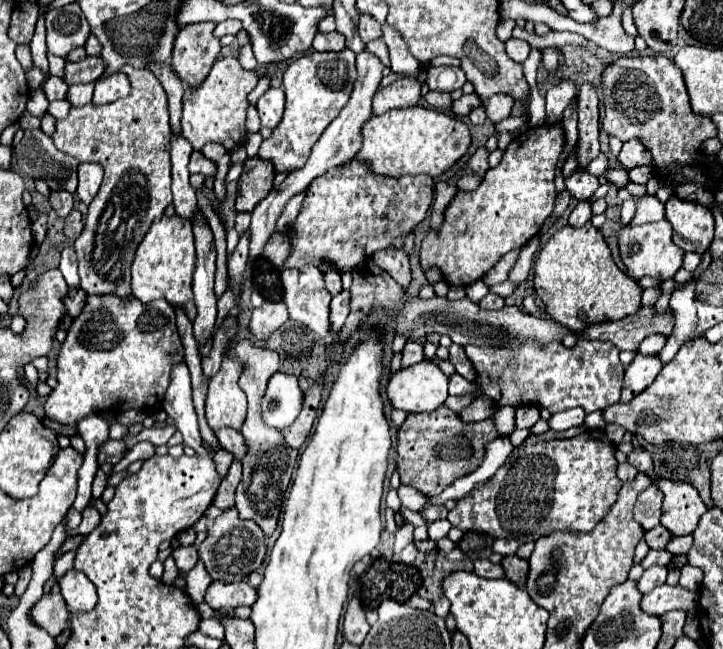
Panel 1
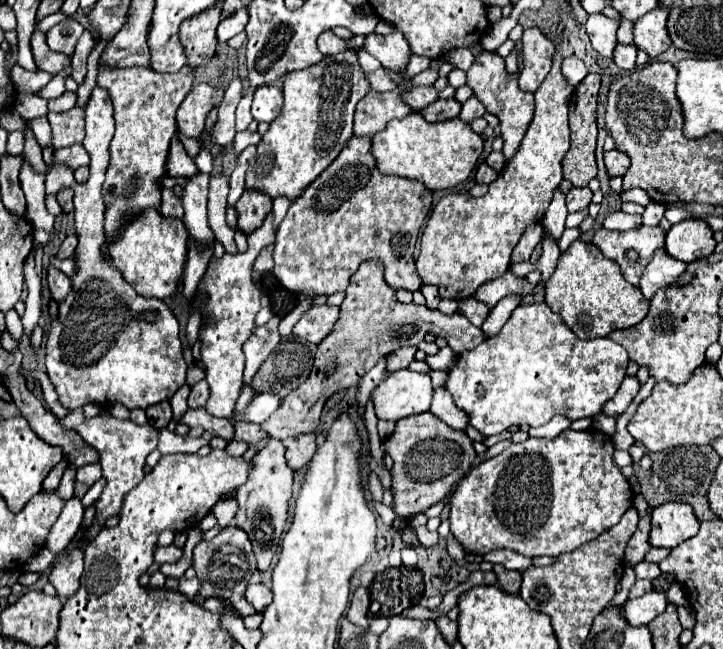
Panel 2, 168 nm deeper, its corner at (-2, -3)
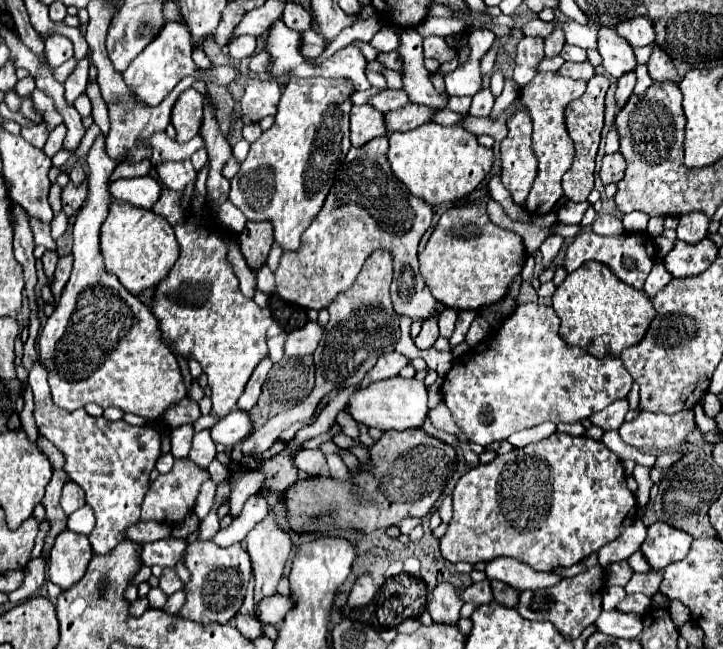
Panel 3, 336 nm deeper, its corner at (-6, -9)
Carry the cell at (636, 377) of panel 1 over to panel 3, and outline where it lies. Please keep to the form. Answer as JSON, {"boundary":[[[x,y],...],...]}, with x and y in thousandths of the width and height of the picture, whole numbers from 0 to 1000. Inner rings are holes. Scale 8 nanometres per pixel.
{"boundary":[[[858,613],[858,619],[846,619],[827,638],[819,638],[816,647],[822,656],[830,656],[833,663],[855,663],[863,653],[866,635],[869,635],[869,613]]]}

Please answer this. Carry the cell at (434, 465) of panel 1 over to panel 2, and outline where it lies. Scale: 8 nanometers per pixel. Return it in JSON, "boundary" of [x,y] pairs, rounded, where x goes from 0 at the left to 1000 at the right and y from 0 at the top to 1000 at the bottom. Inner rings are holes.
{"boundary":[[[595,635],[550,647],[545,669],[537,675],[537,681],[531,681],[531,693],[545,709],[539,724],[545,764],[542,786],[556,798],[567,798],[611,773],[661,706],[653,678],[639,663],[622,659]]]}

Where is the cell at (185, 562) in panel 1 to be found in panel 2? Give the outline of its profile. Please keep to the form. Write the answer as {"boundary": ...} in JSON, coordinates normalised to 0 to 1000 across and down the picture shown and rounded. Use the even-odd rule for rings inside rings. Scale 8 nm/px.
{"boundary":[[[241,838],[235,841],[216,841],[213,847],[213,866],[230,869],[230,866],[246,866],[252,860],[252,847],[243,844]]]}

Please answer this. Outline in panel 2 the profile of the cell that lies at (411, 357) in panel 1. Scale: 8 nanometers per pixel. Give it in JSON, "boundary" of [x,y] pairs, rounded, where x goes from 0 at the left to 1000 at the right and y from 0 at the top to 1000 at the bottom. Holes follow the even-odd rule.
{"boundary":[[[564,533],[564,536],[550,536],[548,542],[534,549],[534,573],[548,573],[556,567],[564,567],[564,561],[573,555],[573,542],[578,536],[575,533]]]}

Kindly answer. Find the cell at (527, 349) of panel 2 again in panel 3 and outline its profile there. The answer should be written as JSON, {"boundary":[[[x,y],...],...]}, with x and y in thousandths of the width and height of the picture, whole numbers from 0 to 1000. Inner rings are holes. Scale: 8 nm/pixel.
{"boundary":[[[716,468],[692,505],[628,555],[611,607],[633,659],[650,681],[678,687],[755,647],[805,650],[844,619],[869,610],[874,579],[852,549],[824,552],[791,536],[772,515],[772,484],[755,468]]]}

